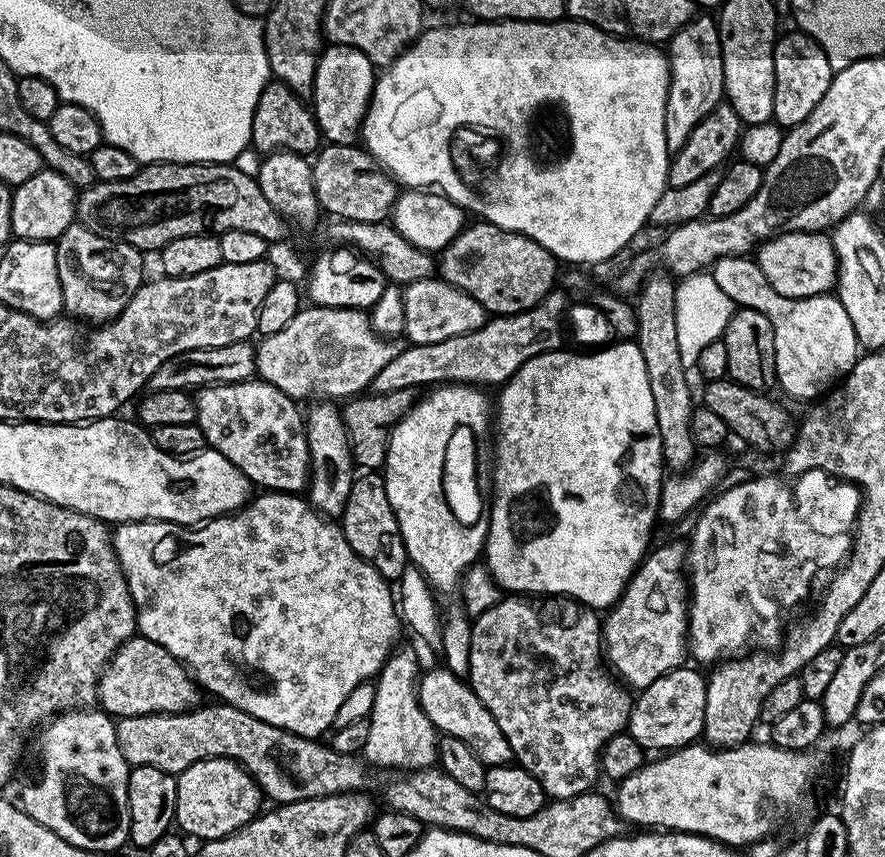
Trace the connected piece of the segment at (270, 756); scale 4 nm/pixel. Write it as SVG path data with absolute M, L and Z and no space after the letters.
M212 702L209 708L204 707L197 706L190 712L120 718L116 724L116 737L123 757L133 767L154 765L172 775L183 774L190 766L194 766L194 762L213 760L219 756L223 760L234 760L256 779L256 785L260 787L261 793L267 799L269 796L270 799L276 800L272 802L277 805L293 804L323 796L337 796L343 792L364 792L372 790L368 788L376 784L377 773L373 765L365 762L359 755L338 754L338 750L334 750L319 739L299 736L290 730L270 726L270 722L262 722L262 718L254 718L254 714L246 714L223 702Z

